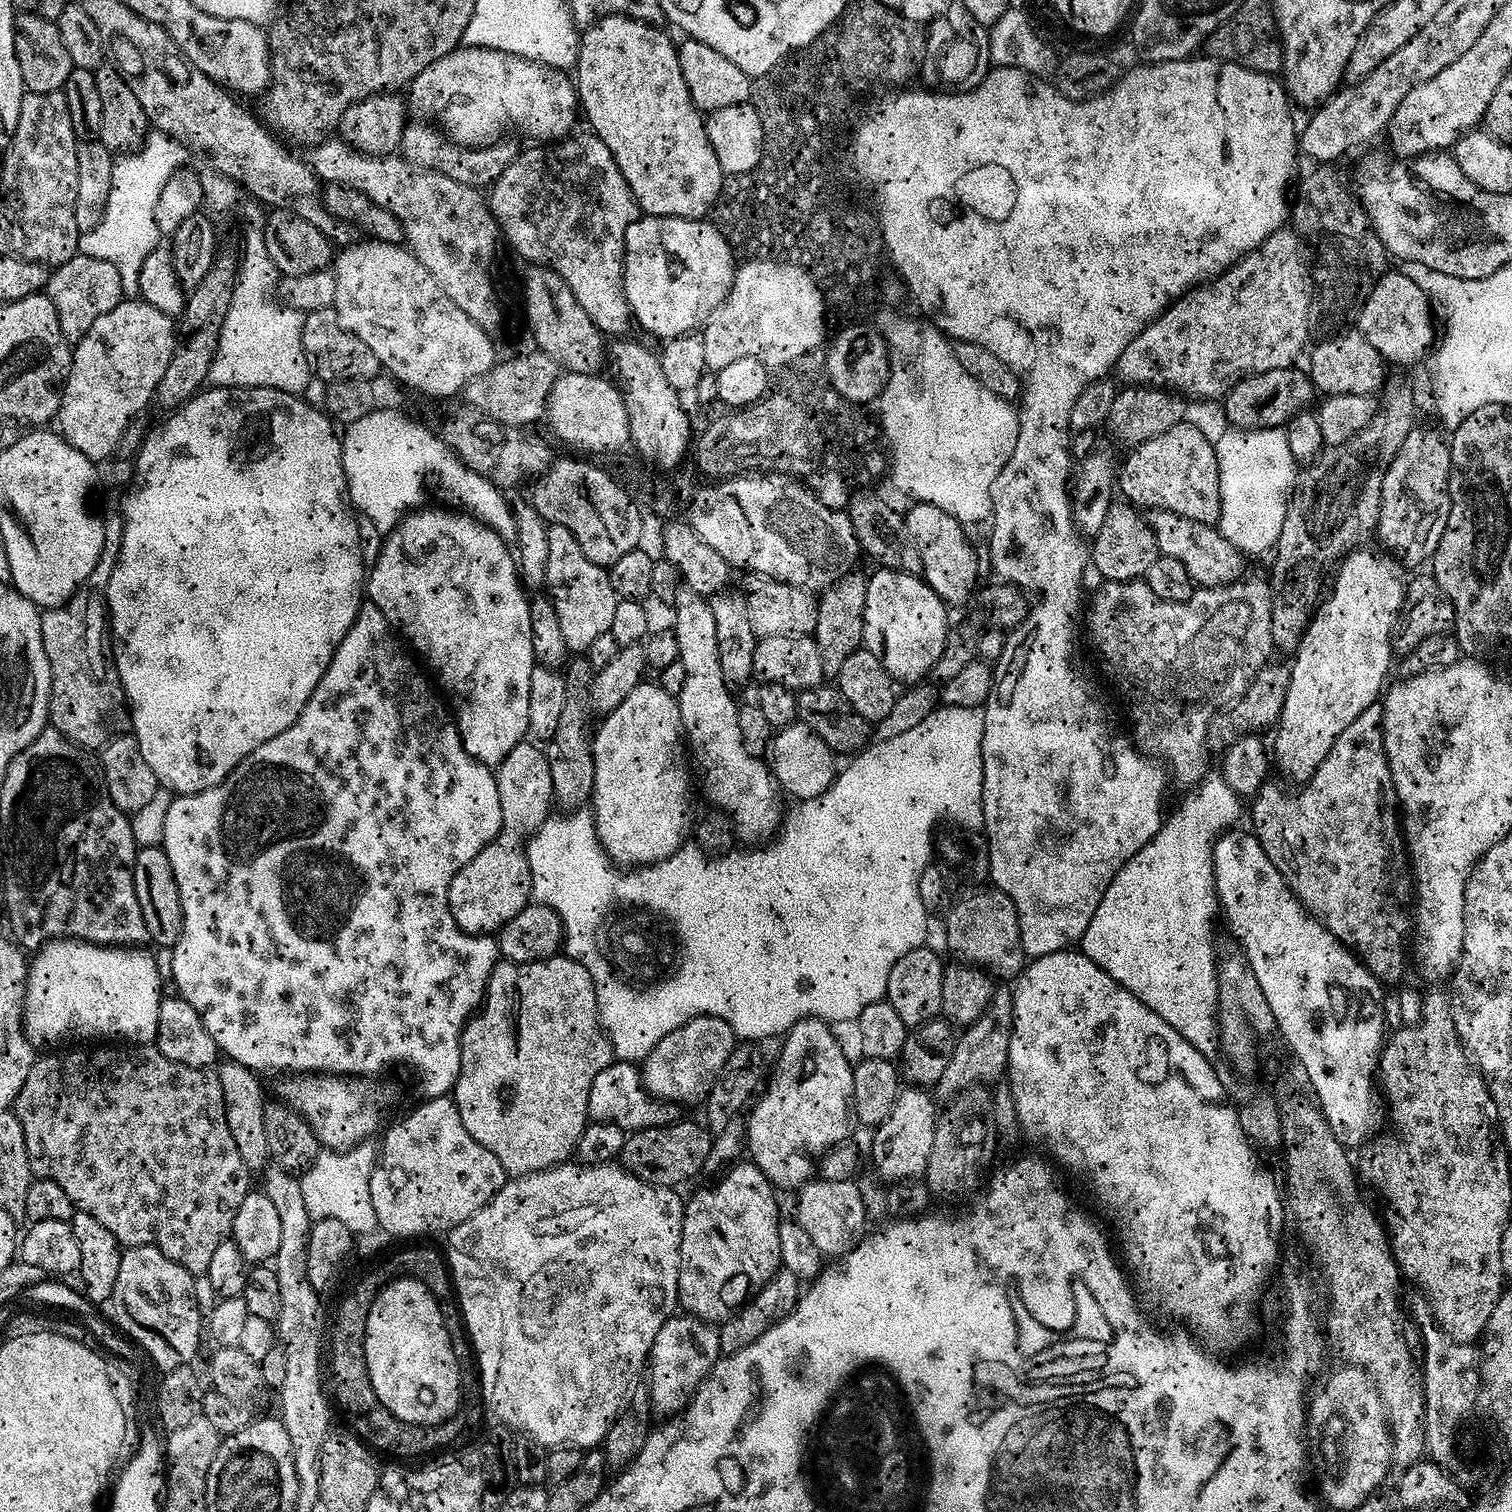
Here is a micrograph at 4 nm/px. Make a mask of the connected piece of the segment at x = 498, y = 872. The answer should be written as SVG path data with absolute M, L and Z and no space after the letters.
M487 851L479 852L462 870L448 887L448 904L456 924L471 936L499 933L504 924L510 922L533 899L532 871L530 862L524 858L520 864L509 868L488 868Z

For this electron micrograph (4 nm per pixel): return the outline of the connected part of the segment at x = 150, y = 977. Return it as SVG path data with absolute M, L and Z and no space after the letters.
M87 939L52 940L36 957L31 957L28 965L28 983L24 990L24 1015L22 1017L24 1033L33 1046L40 1044L56 1044L67 1036L77 1036L80 1040L88 1040L91 1036L125 1036L128 1040L137 1040L140 1046L151 1045L155 1036L161 1031L159 1026L159 1006L162 1001L160 994L160 968L156 960L148 952L140 948L103 948L100 944L87 944Z

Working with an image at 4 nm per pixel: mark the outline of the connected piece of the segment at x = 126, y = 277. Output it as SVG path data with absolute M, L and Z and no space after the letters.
M112 180L105 216L96 228L81 233L79 238L79 253L112 262L116 266L125 297L134 298L139 295L142 264L146 256L161 243L158 214L154 212L161 200L159 192L116 192L116 181Z

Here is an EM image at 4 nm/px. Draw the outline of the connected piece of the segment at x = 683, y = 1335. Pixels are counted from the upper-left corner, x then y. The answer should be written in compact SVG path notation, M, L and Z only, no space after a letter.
M687 1314L667 1319L656 1334L648 1361L650 1405L655 1404L656 1396L690 1396L697 1384L707 1379L720 1355L720 1335L713 1325Z

